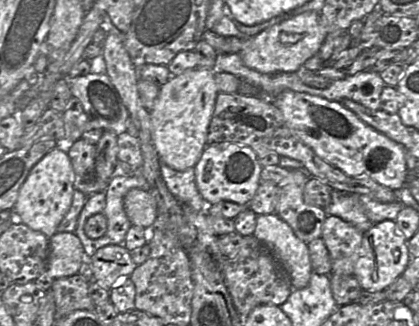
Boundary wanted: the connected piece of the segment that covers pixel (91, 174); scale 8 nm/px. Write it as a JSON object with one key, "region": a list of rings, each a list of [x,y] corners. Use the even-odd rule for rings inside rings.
{"region":[[[79,138],[68,146],[68,156],[74,171],[74,189],[90,196],[105,191],[108,182],[102,180],[95,168],[96,145]]]}

